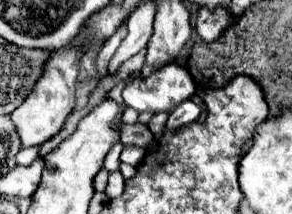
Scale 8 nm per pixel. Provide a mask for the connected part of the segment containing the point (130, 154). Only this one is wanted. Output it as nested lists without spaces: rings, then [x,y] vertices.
[[[124,147],[120,159],[122,159],[122,163],[138,167],[140,161],[142,161],[142,149],[138,149],[138,147]]]

